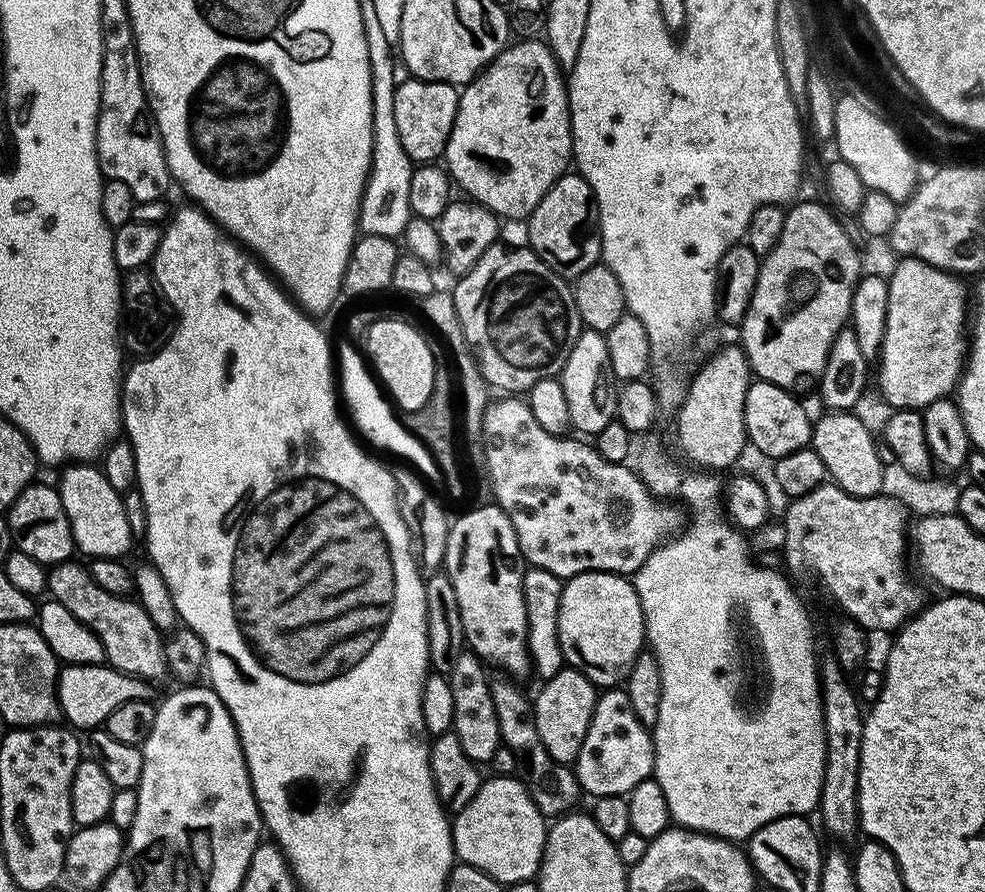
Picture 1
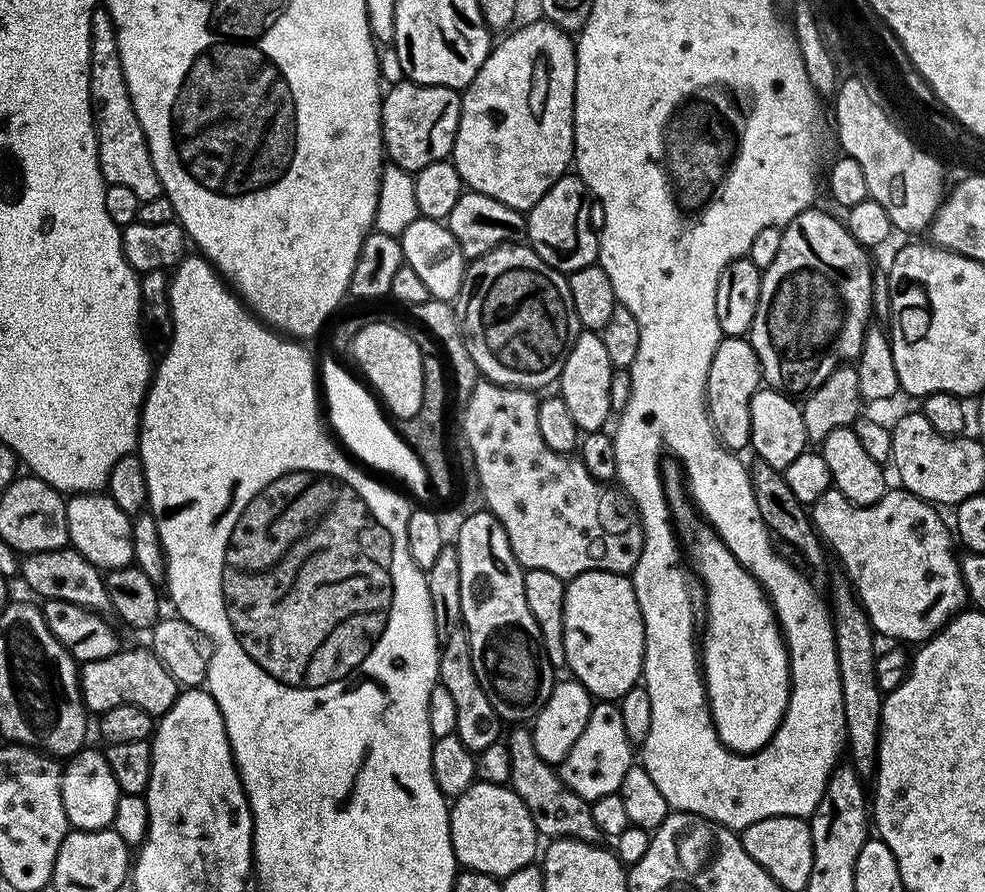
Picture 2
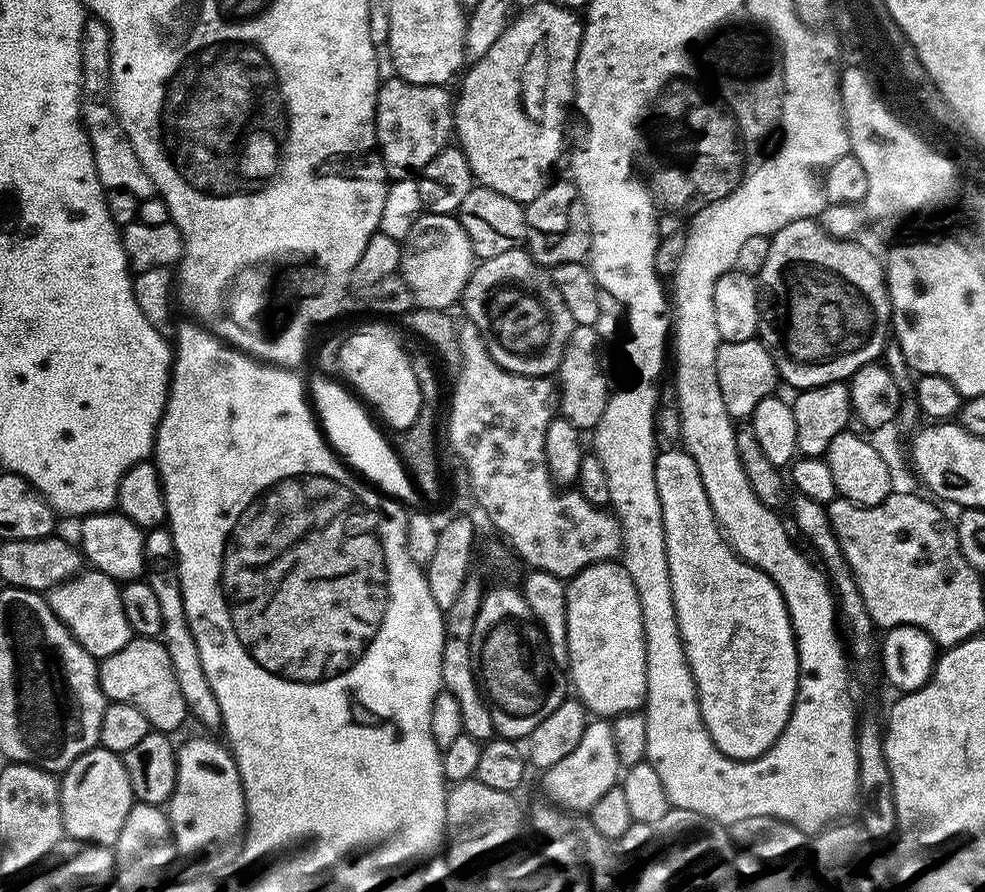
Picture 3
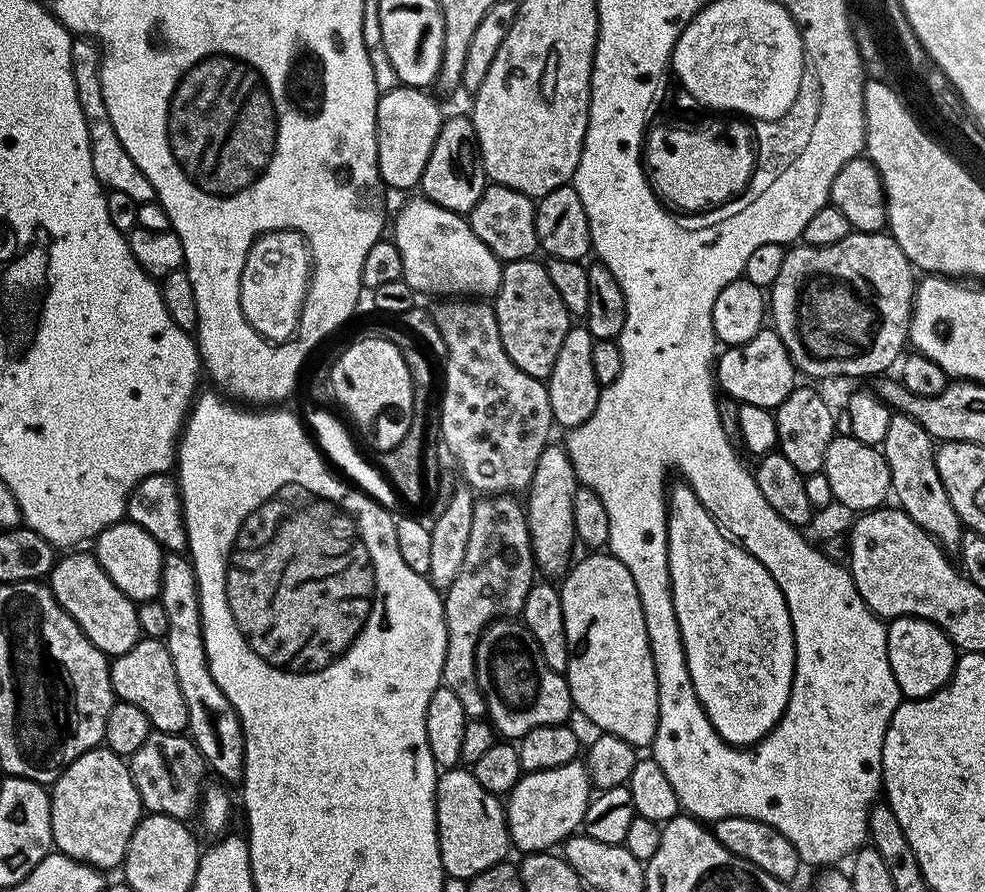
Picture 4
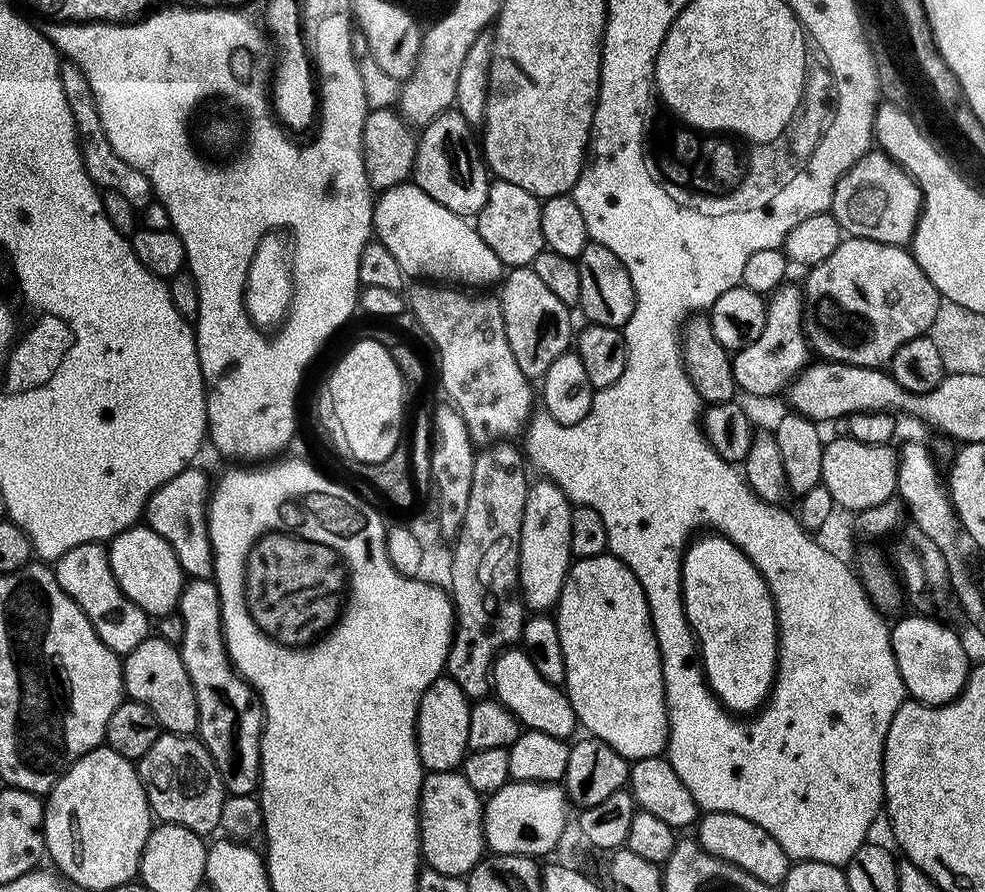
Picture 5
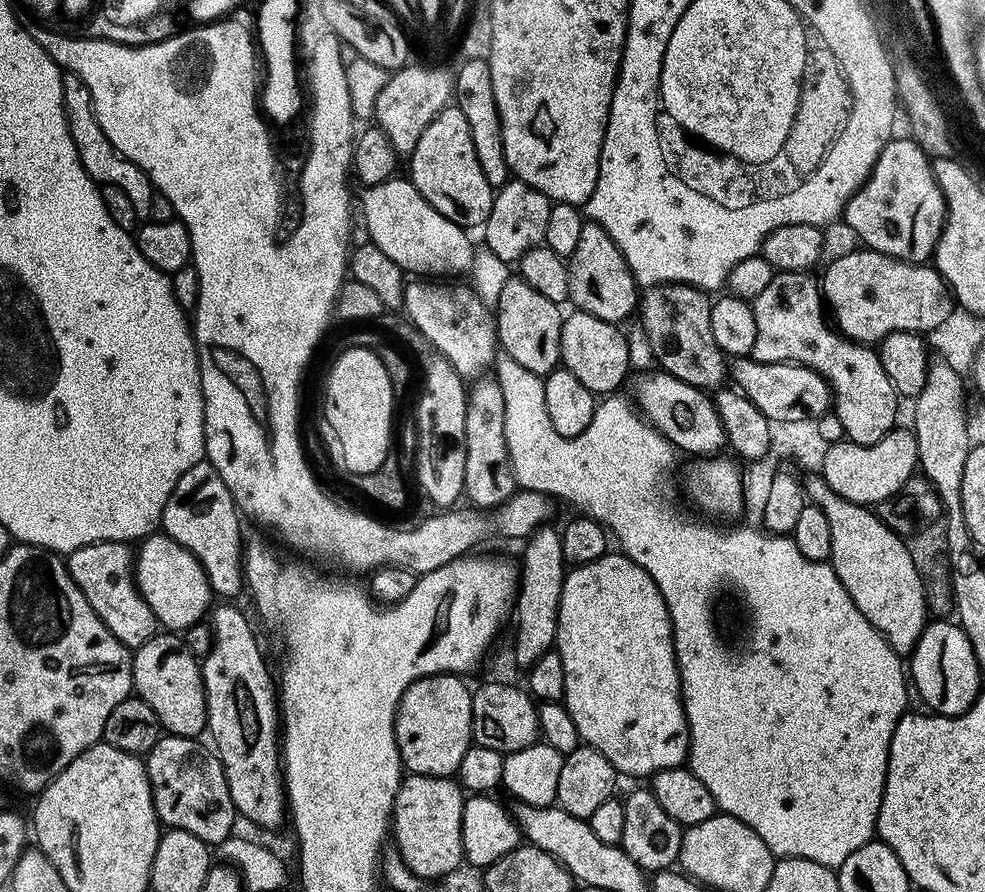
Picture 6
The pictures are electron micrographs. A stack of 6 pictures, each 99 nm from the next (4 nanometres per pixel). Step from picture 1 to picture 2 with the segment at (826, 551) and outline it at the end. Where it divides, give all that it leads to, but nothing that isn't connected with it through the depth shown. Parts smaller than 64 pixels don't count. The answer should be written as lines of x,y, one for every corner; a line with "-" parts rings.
896,486
891,490
885,491
884,497
873,504
852,504
843,496
842,493
829,490
826,494
822,494
822,498
818,498
818,502
814,502
810,506
811,524
816,529
817,535
825,545
830,549
831,555
836,555
840,559
843,575
848,577
851,582
856,596
860,600
860,604
864,607
864,613
867,614
868,620
874,626
880,624
888,624
888,632
892,636
901,636
904,640
909,640
912,646
919,646
925,640
935,636
936,633
943,630
958,613
965,611
966,605
969,603
968,585
964,582
964,575
960,569
960,560
956,552
952,549
952,540
954,544
954,532
951,527
944,524
939,516
937,509
928,501
918,498
913,492
905,492
903,488

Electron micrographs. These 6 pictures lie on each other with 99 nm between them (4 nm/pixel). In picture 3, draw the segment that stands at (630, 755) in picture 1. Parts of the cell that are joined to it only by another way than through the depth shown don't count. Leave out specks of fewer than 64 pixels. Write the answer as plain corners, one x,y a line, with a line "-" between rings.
596,718
585,727
582,738
562,762
554,762
554,766
543,769
544,792
549,801
567,808
569,812
587,813
590,806
606,790
617,787
622,776
622,765
618,752
614,750
614,734
612,725
607,719

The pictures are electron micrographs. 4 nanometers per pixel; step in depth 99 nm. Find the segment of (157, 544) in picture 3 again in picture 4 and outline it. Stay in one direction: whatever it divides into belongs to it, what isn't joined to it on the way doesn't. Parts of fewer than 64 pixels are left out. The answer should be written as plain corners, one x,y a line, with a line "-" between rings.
164,552
158,599
166,610
166,643
170,650
170,662
174,662
174,670
178,674
178,687
182,689
182,698
186,698
187,731
190,738
196,744
196,749
204,755
205,765
211,771
213,768
221,776
217,776
221,781
239,781
244,774
244,731
240,725
240,716
234,706
230,706
226,694
222,694
218,682
214,682
208,669
196,571
192,569
192,561
184,552

